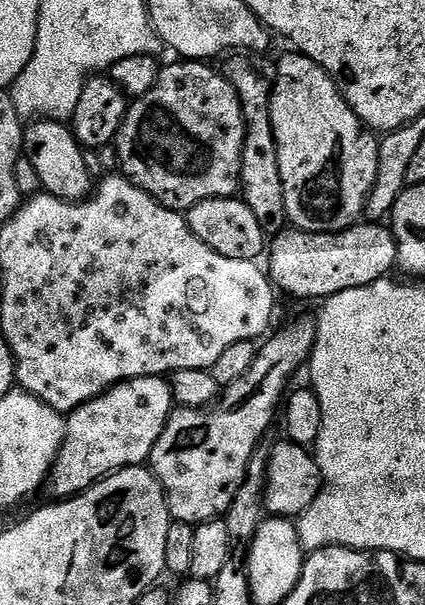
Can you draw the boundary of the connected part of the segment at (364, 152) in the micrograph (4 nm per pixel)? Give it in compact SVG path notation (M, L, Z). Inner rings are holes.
M289 50L277 64L277 77L271 80L269 113L279 158L279 178L283 182L286 221L299 232L341 232L354 227L362 219L365 203L375 186L378 137L351 110L327 70L296 50Z

